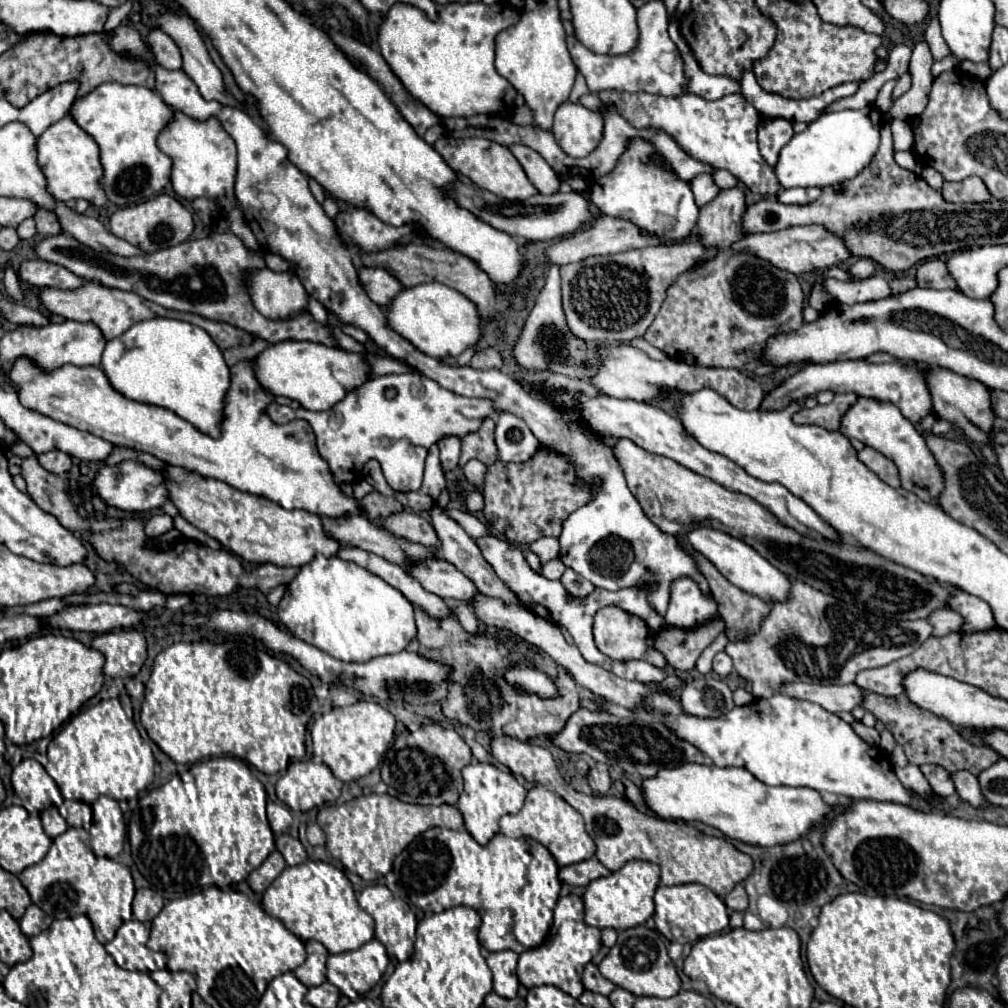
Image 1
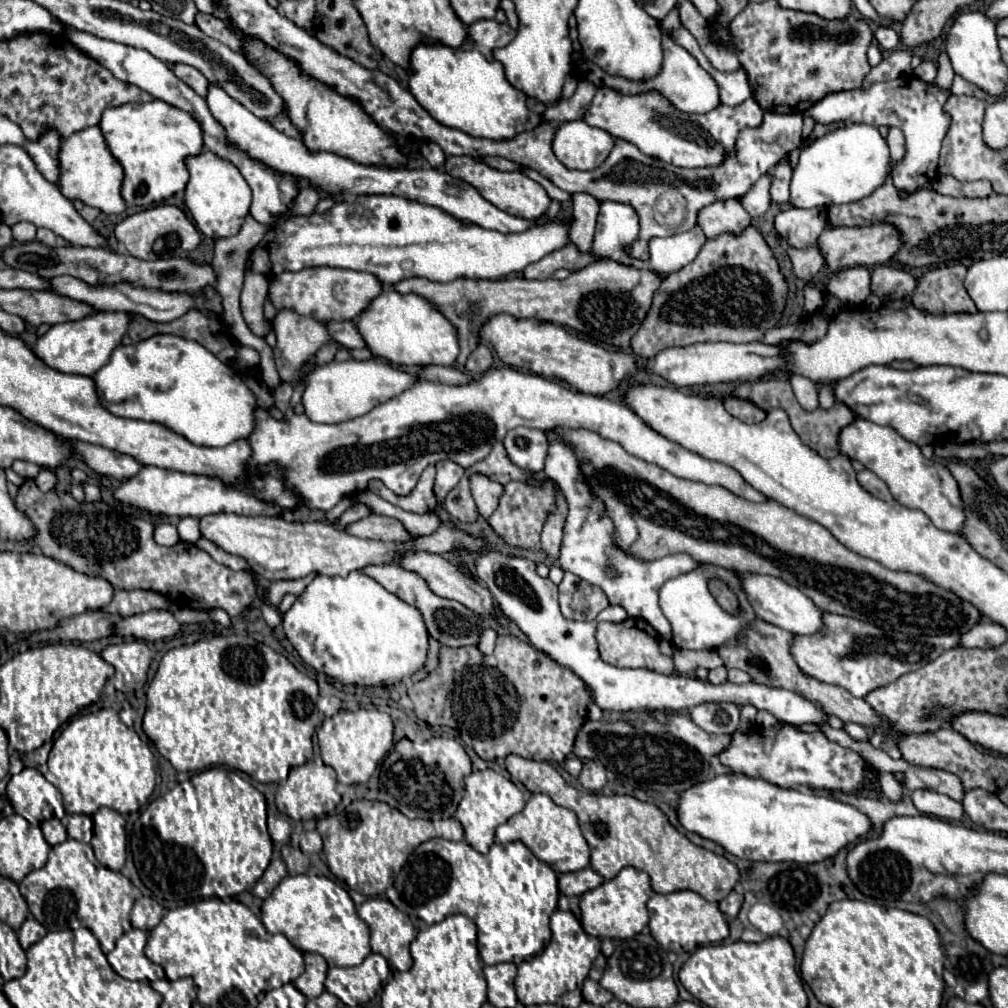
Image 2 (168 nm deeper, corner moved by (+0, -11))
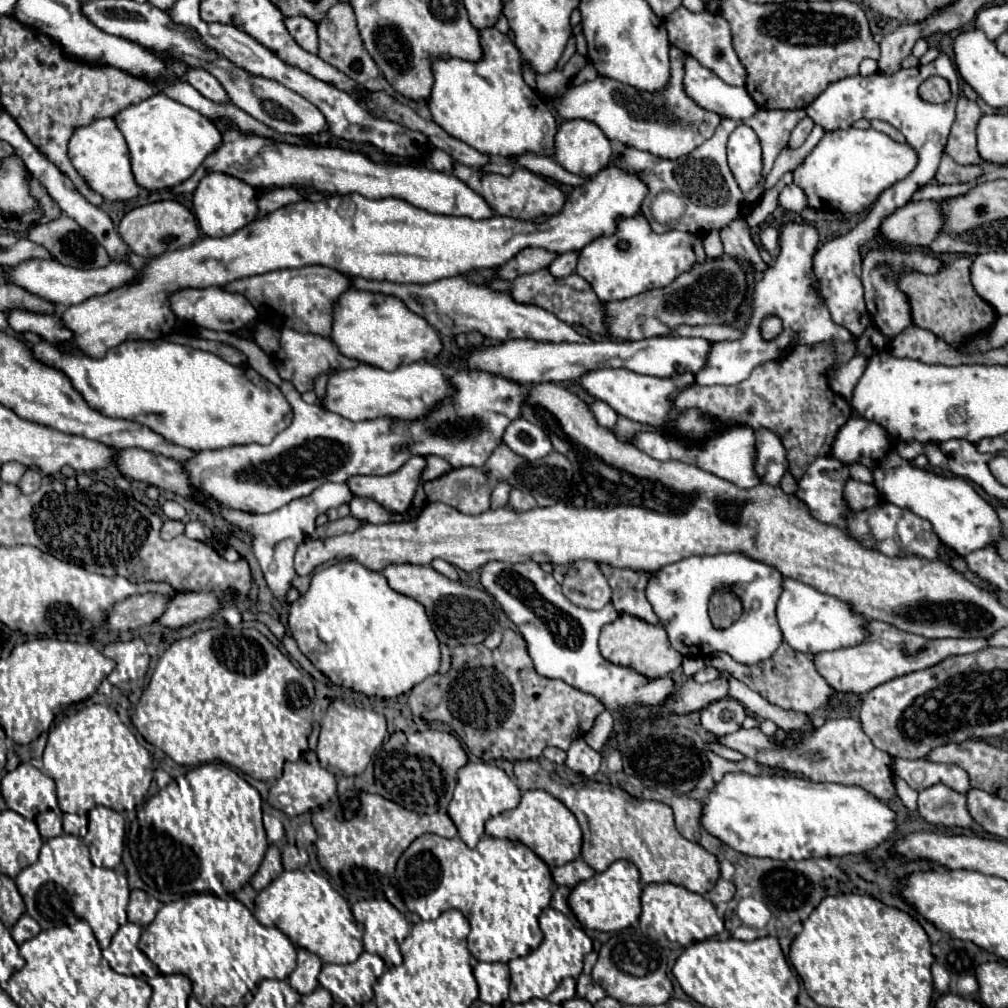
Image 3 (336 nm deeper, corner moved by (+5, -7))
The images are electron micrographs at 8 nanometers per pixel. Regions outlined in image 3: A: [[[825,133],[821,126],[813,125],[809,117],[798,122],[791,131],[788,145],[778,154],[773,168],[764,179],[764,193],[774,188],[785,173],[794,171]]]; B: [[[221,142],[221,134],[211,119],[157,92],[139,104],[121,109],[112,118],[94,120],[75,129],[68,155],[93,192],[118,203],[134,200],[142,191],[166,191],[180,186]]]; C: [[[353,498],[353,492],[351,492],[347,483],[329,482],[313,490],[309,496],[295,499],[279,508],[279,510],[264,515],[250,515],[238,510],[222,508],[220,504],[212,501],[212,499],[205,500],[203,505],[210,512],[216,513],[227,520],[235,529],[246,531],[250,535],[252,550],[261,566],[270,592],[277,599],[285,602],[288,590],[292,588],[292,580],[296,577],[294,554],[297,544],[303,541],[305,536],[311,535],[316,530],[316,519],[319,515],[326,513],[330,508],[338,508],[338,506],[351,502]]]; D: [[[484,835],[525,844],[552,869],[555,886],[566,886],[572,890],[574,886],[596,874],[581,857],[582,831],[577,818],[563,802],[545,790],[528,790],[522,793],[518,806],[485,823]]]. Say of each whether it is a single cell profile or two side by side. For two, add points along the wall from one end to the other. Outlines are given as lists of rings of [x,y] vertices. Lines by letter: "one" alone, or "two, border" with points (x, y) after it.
A: two, border (814, 125), (800, 145), (790, 147), (788, 144)
B: two, border (114, 117), (115, 125), (124, 137), (132, 177), (142, 190)
C: one
D: two, border (580, 857), (566, 863), (552, 869)

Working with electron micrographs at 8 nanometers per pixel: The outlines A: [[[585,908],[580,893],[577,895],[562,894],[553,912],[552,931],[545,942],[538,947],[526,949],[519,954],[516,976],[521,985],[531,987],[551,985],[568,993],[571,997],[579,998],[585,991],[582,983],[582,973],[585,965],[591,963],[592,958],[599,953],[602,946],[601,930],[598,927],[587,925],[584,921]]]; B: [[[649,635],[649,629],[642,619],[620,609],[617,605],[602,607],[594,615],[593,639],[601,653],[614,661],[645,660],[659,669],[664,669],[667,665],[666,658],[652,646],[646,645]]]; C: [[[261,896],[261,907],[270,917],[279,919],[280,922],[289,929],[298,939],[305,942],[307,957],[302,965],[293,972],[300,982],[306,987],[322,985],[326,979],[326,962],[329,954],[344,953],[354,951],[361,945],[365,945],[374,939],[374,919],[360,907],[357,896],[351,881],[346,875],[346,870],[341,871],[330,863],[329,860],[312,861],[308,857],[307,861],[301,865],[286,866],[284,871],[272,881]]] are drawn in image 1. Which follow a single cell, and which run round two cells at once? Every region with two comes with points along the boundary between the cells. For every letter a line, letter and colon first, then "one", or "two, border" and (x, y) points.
A: one
B: one
C: two, border (305, 942), (310, 939), (317, 940), (329, 953)

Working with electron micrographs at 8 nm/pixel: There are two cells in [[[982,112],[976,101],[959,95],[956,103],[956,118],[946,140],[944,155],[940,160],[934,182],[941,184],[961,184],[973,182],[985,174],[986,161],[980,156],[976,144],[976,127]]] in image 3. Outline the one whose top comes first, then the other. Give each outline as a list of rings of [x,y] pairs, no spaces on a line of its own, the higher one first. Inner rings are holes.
[[[959,95],[956,103],[956,118],[944,148],[944,155],[949,156],[957,164],[987,166],[976,144],[976,127],[981,115],[981,109],[976,101]]]
[[[942,155],[934,182],[940,185],[973,182],[973,180],[977,180],[985,174],[985,169],[985,166],[982,165],[962,166],[962,164],[957,164],[957,162],[950,159],[949,156]]]

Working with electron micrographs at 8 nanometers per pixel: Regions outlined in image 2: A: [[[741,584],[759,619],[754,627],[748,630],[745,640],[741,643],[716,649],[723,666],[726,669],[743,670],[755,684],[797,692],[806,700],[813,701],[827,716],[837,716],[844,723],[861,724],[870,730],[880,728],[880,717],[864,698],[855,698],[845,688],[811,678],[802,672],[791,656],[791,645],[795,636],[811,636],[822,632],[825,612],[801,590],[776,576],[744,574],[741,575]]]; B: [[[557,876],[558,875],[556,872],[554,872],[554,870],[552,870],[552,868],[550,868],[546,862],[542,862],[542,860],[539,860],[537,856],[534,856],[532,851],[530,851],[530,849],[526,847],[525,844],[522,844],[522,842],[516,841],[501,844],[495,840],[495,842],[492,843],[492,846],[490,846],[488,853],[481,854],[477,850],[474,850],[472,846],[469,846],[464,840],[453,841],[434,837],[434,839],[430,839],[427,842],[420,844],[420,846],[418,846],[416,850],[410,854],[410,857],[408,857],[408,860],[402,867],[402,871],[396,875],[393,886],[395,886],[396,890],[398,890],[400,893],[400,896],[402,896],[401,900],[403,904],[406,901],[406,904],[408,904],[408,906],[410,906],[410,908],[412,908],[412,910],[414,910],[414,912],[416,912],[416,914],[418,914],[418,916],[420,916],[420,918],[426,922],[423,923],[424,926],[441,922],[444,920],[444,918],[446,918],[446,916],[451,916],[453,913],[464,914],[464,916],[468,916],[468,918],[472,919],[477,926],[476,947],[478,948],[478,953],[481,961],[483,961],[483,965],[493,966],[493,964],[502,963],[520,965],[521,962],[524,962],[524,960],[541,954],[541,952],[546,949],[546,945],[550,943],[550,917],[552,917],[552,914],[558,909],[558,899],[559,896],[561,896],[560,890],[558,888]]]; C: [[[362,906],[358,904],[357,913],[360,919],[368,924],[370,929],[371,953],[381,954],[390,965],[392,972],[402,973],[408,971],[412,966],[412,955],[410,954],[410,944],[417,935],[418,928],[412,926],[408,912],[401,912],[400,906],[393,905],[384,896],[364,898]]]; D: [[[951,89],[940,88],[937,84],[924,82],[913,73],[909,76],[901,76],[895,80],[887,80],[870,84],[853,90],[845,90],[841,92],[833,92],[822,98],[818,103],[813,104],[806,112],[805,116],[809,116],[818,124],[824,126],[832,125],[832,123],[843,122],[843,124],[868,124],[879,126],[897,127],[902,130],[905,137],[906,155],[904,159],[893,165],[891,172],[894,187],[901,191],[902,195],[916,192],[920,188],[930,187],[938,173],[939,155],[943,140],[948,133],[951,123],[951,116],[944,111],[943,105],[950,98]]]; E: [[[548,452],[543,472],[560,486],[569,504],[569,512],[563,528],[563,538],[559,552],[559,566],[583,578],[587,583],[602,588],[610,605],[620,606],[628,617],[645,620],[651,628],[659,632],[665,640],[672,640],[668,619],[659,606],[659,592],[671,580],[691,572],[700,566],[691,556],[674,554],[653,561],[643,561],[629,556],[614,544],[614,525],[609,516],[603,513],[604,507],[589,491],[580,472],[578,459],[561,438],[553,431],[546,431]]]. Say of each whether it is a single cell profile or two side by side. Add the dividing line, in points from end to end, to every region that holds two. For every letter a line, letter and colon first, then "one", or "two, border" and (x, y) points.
A: two, border (759, 619), (764, 619), (795, 635)
B: one
C: one
D: one
E: one

